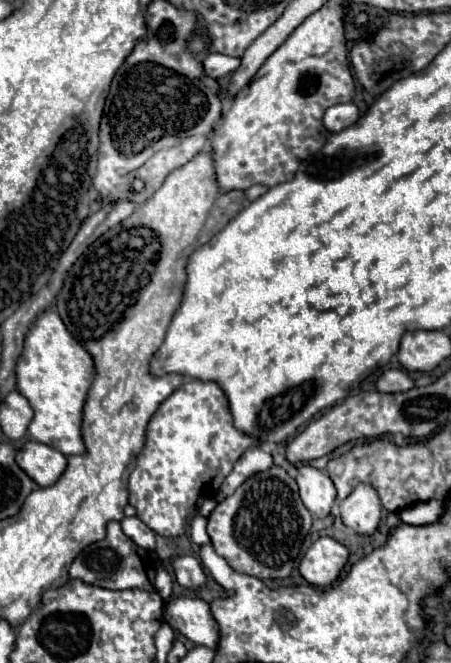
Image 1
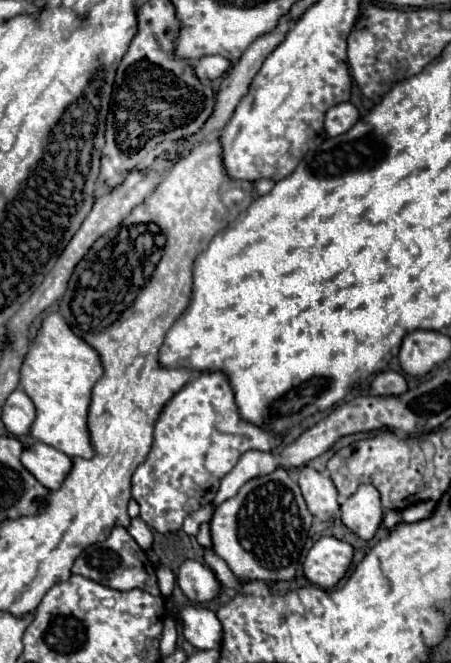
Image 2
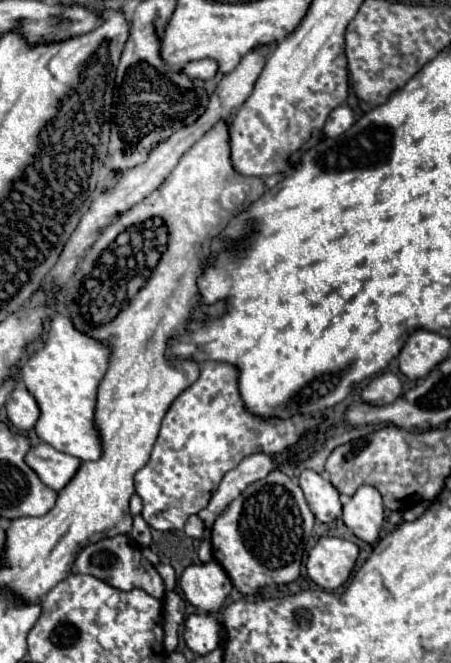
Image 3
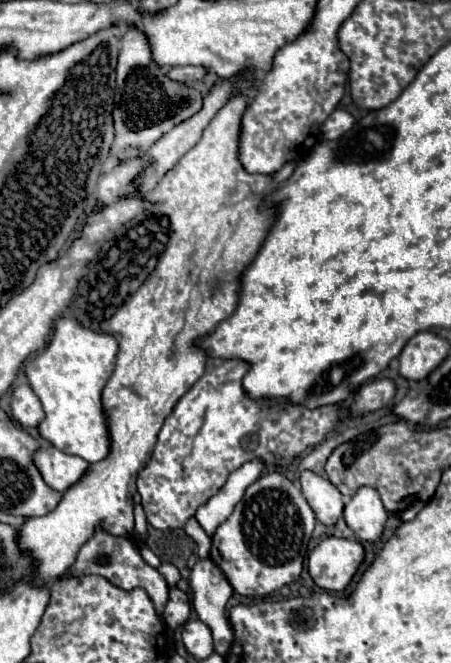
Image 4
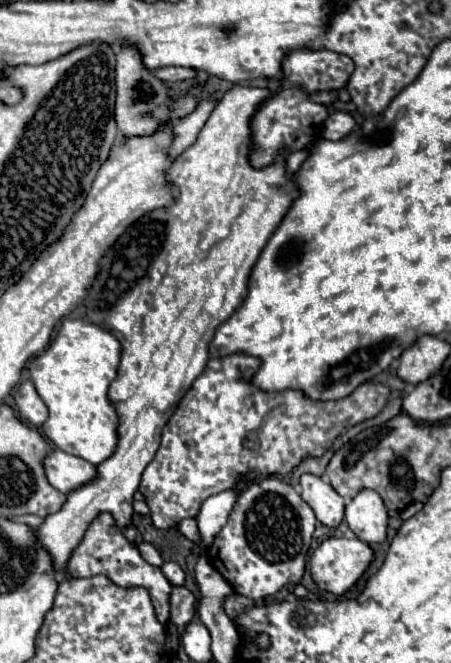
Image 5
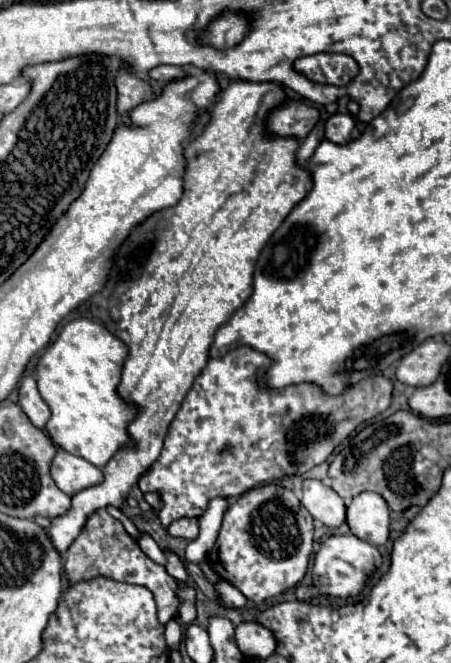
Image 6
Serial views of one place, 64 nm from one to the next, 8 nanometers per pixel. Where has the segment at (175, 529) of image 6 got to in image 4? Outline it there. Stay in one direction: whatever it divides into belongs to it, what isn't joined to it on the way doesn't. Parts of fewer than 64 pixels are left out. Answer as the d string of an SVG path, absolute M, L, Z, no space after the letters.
M190 518L188 522L186 522L186 534L198 544L198 548L200 548L200 558L208 558L208 554L210 554L210 536L202 530L202 526L198 524L198 520L196 518Z

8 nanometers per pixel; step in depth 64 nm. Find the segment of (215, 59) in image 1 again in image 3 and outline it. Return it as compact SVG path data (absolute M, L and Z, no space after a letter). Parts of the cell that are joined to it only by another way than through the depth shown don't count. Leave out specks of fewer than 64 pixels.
M204 58L204 60L198 60L198 62L190 62L190 64L184 66L184 72L192 80L198 80L198 82L212 80L218 74L218 62L212 60L212 58Z

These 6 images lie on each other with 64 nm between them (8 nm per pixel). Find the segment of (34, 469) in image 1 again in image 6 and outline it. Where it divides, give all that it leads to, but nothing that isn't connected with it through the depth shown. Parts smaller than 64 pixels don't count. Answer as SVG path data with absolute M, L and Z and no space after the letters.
M58 448L50 464L50 476L56 482L56 486L68 496L84 490L84 486L96 486L102 482L100 468L96 468L80 456L68 454L62 448Z

